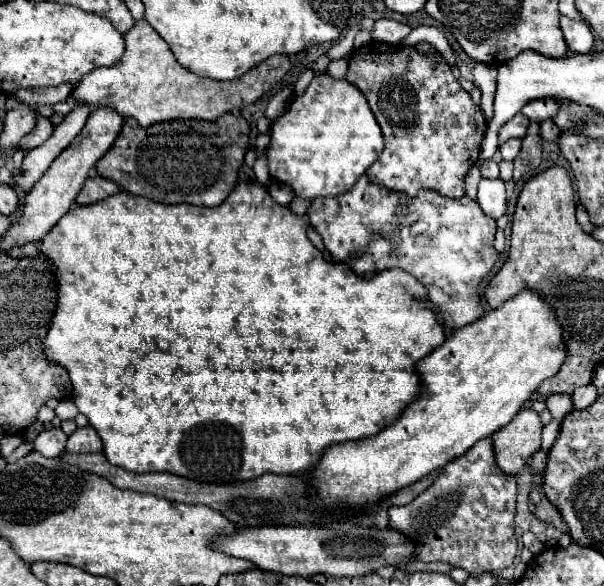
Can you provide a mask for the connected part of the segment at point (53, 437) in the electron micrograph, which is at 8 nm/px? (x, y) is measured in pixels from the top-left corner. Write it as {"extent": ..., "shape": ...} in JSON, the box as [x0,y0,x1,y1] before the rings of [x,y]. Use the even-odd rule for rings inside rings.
{"extent":[34,428,66,458],"shape":[[[50,428],[38,434],[38,438],[34,440],[34,450],[38,450],[40,454],[44,454],[46,458],[52,456],[62,456],[64,448],[66,448],[66,434],[60,428]]]}

